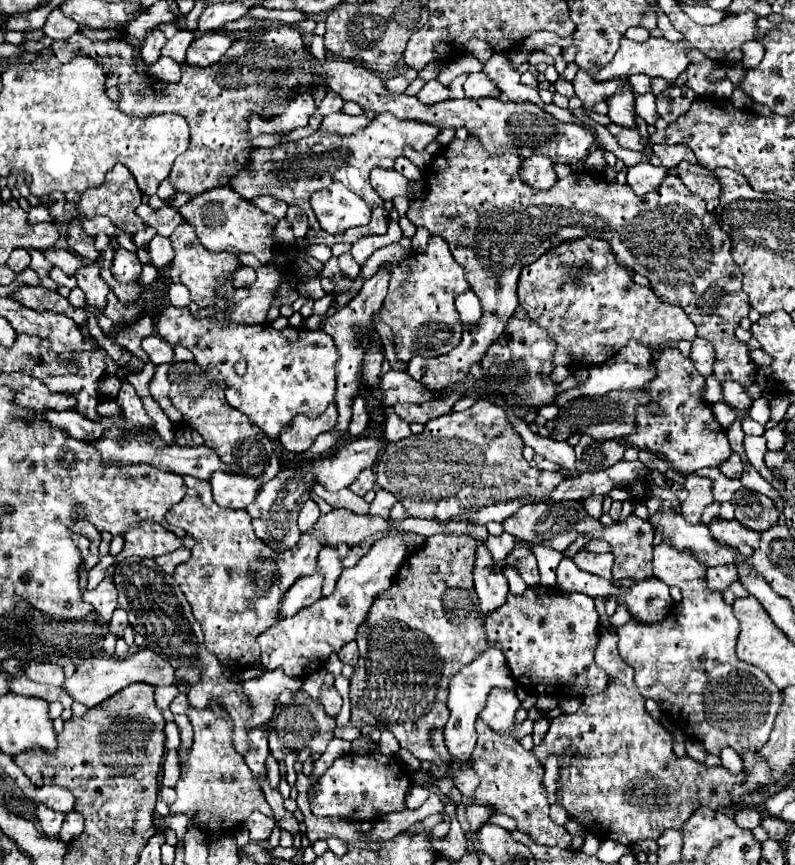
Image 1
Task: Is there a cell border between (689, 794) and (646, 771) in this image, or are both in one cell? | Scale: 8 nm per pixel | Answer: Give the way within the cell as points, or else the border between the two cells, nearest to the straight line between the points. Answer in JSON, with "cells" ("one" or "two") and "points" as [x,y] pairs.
{"cells":"one","points":[[669,779]]}

